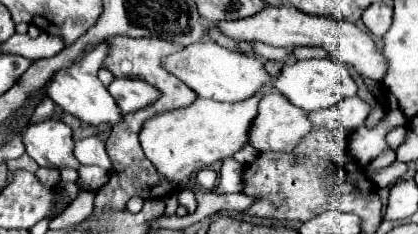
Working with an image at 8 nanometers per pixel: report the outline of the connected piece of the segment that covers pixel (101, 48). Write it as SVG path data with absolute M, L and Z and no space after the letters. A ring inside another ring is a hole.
M107 42L95 46L83 58L79 58L79 62L75 62L71 68L57 72L47 86L47 96L51 100L55 100L55 104L59 104L65 112L73 114L75 118L79 118L81 122L85 122L89 126L103 126L103 124L105 126L115 126L123 120L123 114L121 114L117 102L111 98L107 88L97 78L97 72L101 70L107 54L109 54L109 44Z

